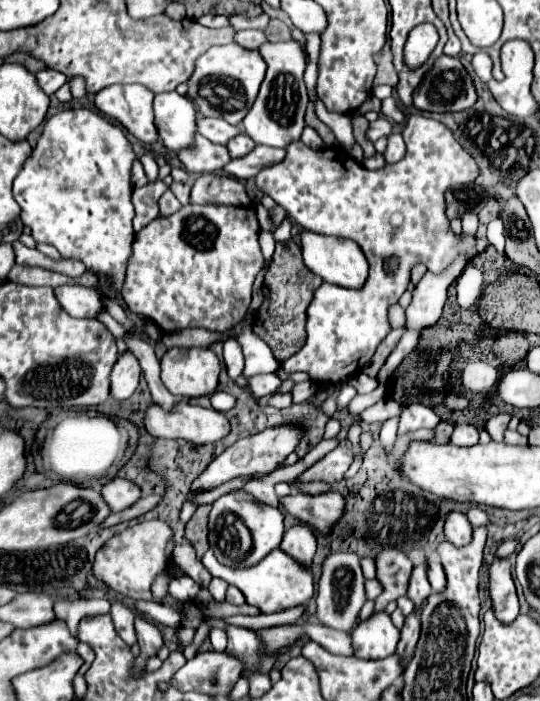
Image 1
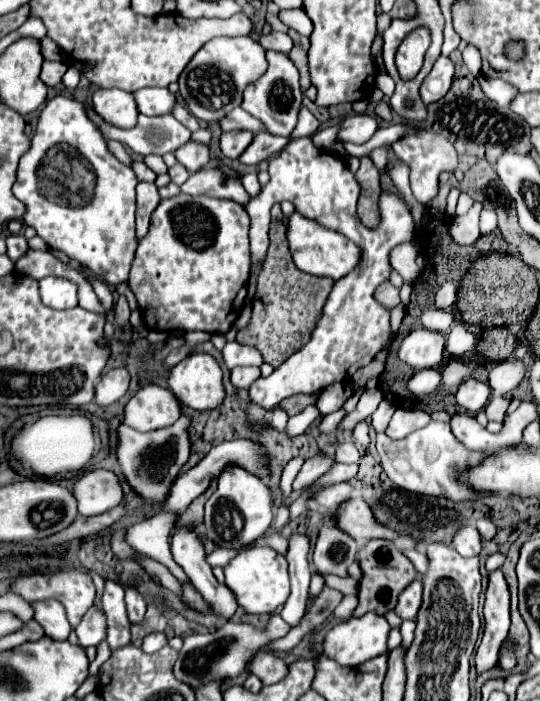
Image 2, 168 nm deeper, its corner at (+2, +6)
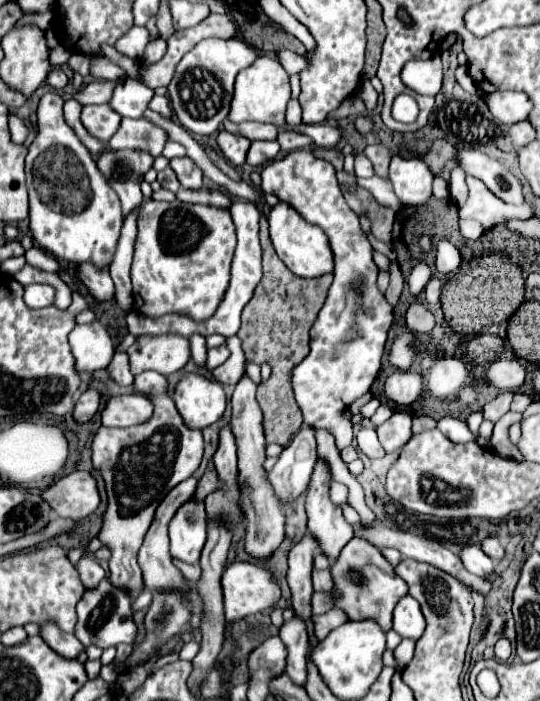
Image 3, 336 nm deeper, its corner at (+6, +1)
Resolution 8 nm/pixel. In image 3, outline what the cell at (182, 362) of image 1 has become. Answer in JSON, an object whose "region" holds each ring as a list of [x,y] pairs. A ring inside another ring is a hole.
{"region":[[[186,373],[174,389],[174,403],[190,429],[216,423],[226,407],[222,385],[200,373]]]}

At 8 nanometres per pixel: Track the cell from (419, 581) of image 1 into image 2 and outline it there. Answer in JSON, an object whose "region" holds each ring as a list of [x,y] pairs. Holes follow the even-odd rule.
{"region":[[[414,580],[414,582],[400,594],[394,612],[396,612],[402,620],[416,620],[416,614],[418,614],[420,604],[422,604],[422,584],[420,584],[420,580]]]}

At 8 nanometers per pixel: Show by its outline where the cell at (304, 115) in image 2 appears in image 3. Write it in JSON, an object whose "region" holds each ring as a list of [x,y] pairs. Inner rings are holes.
{"region":[[[290,99],[288,111],[286,111],[286,121],[294,127],[298,127],[302,123],[302,107],[300,107],[298,99]]]}

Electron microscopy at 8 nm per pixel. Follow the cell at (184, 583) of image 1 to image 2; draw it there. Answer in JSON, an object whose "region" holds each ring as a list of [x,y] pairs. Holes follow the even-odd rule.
{"region":[[[256,546],[242,550],[226,568],[226,586],[234,592],[238,606],[248,614],[272,614],[278,606],[286,602],[290,596],[290,580],[288,580],[288,564],[286,558],[280,556],[270,546]]]}

